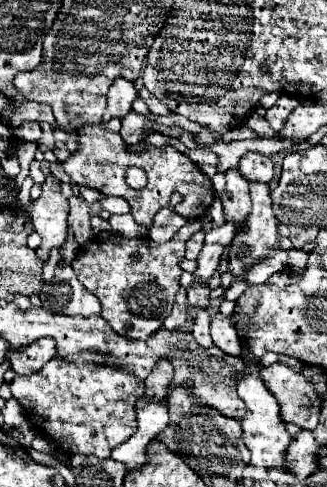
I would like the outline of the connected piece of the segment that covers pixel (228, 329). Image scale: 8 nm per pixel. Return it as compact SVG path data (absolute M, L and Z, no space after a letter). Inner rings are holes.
M216 315L212 319L212 325L210 325L210 333L212 333L212 339L214 339L214 345L218 345L224 353L228 355L242 355L242 345L240 345L240 337L232 325L232 321L228 317L220 317Z

